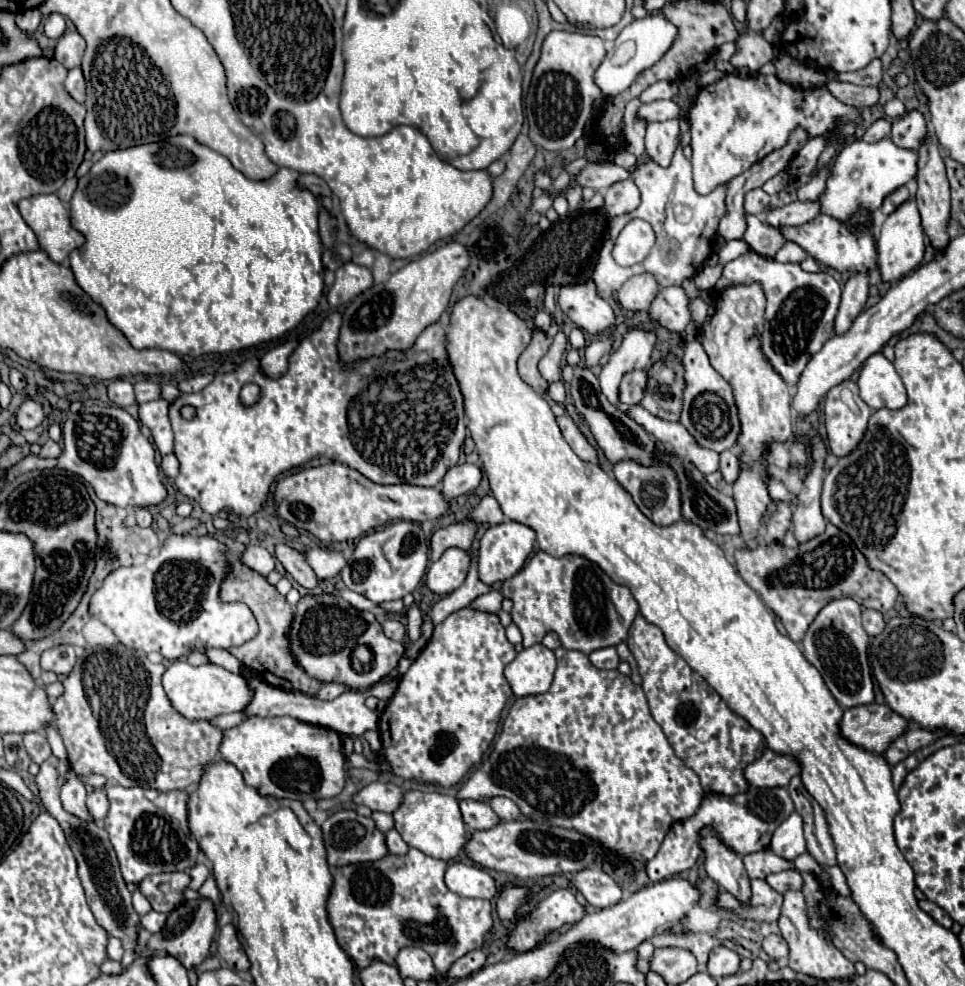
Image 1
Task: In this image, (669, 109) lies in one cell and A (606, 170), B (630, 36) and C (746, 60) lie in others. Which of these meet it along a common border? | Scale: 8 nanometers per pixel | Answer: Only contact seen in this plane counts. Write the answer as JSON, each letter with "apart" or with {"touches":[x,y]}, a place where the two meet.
{"A":"apart","B":"apart","C":"apart"}

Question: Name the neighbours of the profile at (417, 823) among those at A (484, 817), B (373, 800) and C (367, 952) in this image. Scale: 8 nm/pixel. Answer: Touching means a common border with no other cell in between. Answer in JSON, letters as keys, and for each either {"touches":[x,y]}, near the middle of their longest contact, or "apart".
{"A":{"touches":[463,817]},"B":{"touches":[400,804]},"C":{"touches":[428,854]}}

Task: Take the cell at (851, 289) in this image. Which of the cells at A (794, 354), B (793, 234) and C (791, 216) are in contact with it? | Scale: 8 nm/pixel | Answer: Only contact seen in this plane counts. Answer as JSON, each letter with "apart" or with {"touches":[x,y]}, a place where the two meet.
{"A":{"touches":[838,308]},"B":{"touches":[857,271]},"C":"apart"}

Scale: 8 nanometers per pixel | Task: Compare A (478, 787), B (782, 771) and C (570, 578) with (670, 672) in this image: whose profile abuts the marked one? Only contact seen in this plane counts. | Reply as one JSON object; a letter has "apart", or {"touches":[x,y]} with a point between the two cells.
{"A":{"touches":[669,741]},"B":{"touches":[750,764]},"C":{"touches":[630,626]}}

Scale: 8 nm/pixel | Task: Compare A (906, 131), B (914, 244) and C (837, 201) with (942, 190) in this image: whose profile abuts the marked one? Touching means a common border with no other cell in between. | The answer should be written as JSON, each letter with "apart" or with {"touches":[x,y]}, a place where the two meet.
{"A":{"touches":[922,140]},"B":{"touches":[919,214]},"C":{"touches":[916,166]}}

